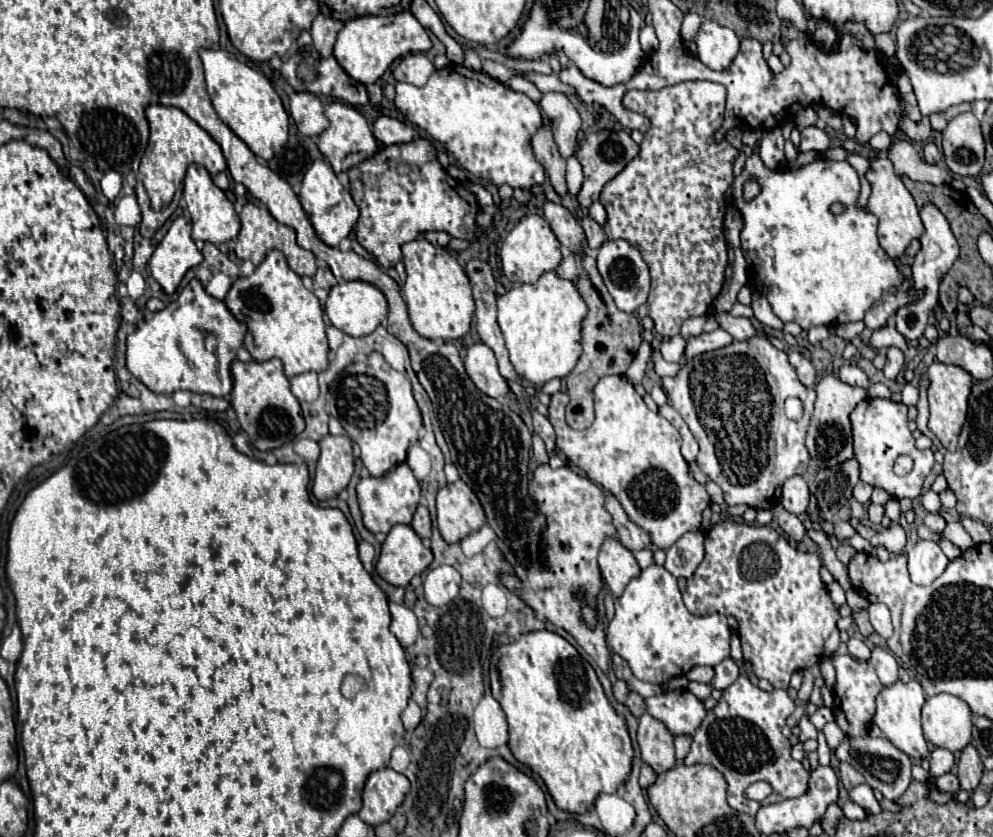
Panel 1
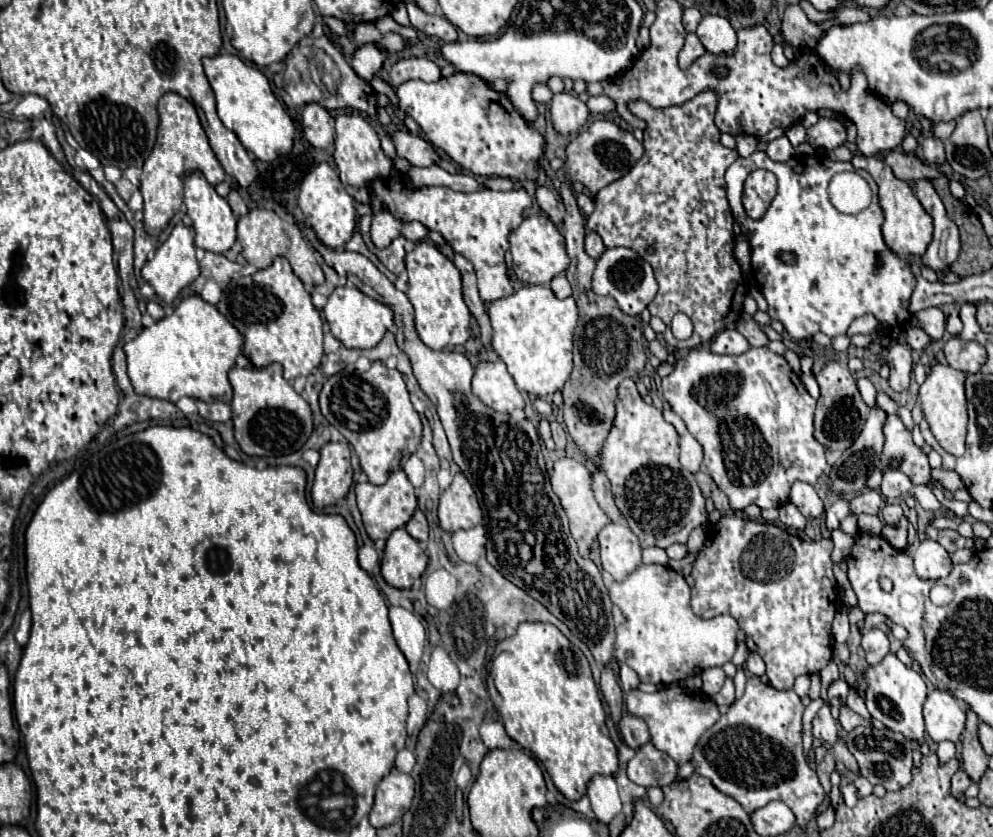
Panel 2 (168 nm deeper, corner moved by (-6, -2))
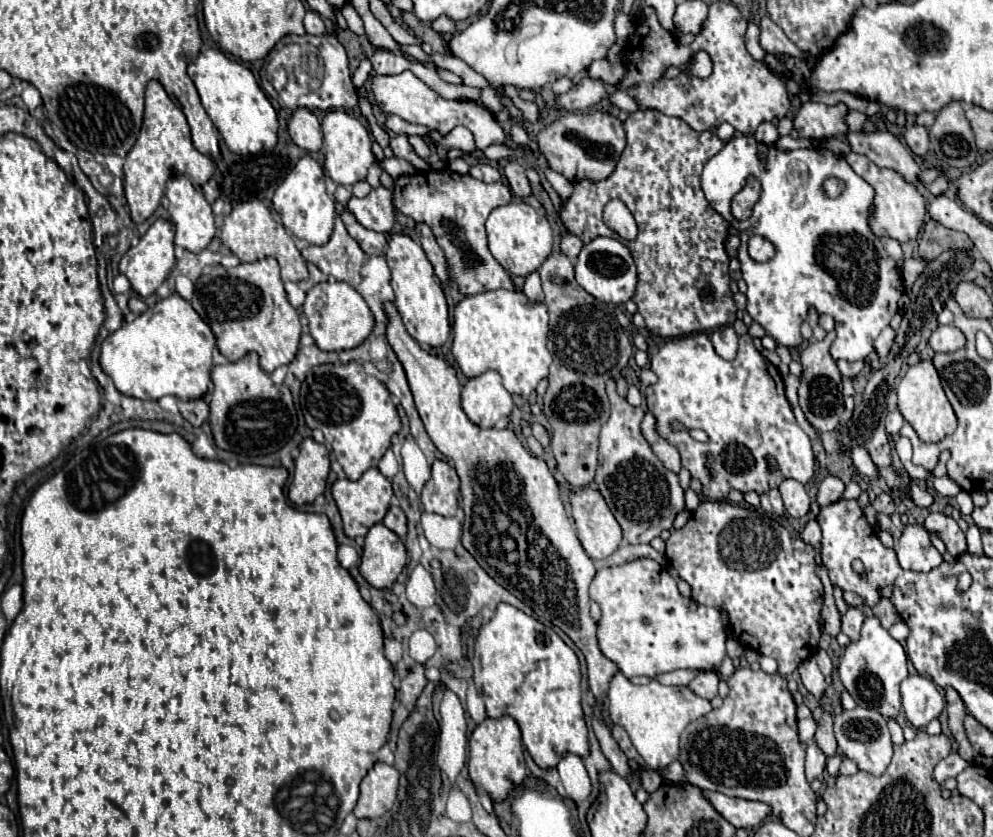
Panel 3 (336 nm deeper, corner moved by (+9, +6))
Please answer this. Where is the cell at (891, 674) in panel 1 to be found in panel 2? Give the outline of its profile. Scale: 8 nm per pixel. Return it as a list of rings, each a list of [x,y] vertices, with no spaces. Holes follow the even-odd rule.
[[[872,628],[862,636],[862,648],[866,650],[868,664],[876,664],[876,660],[880,660],[884,652],[890,652],[890,642],[882,630]]]

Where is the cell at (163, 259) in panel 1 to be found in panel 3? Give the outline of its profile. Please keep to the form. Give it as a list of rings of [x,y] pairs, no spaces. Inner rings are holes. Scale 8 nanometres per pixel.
[[[157,218],[155,224],[145,232],[145,236],[139,240],[137,246],[131,246],[125,256],[119,262],[119,272],[123,276],[129,278],[131,288],[147,298],[151,294],[155,294],[155,290],[165,282],[165,278],[171,274],[173,266],[175,266],[175,244],[173,244],[175,232],[173,232],[173,224],[165,218]]]

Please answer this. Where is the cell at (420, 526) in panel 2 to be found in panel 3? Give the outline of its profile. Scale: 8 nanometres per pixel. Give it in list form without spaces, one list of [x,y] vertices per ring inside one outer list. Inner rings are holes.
[[[391,506],[389,512],[383,518],[383,524],[389,530],[393,530],[399,538],[405,540],[405,536],[407,536],[407,518],[405,518],[405,512],[401,510],[401,506]]]

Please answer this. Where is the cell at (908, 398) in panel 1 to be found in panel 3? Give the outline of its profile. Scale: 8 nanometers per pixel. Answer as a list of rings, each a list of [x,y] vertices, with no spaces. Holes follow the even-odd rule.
[[[895,410],[895,412],[889,412],[887,414],[887,418],[885,418],[885,426],[887,426],[887,432],[889,434],[895,434],[895,432],[899,432],[901,430],[901,426],[903,426],[903,416],[901,416],[901,412],[899,410]]]

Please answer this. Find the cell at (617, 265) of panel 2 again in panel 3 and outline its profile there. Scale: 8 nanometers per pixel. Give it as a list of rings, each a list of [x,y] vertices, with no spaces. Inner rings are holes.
[[[595,238],[583,246],[575,264],[575,280],[581,288],[585,288],[591,296],[609,304],[625,304],[637,286],[637,268],[633,256],[627,246],[617,242],[615,238]]]

